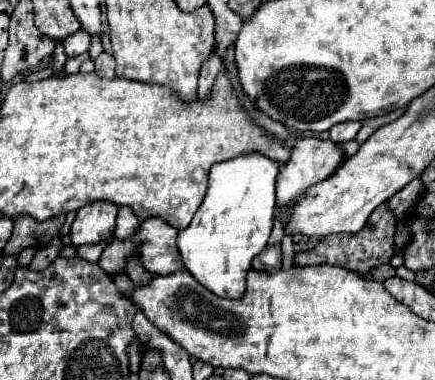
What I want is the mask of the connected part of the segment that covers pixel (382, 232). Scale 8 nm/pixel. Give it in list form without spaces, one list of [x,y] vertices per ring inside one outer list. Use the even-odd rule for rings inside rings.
[[[381,205],[373,211],[369,223],[365,223],[365,227],[359,233],[353,235],[329,235],[325,239],[321,239],[321,243],[307,251],[307,253],[297,253],[295,255],[295,263],[297,265],[321,265],[321,263],[329,263],[329,265],[339,265],[345,267],[349,271],[357,271],[357,273],[367,273],[377,265],[389,263],[389,259],[395,253],[395,217],[391,215],[391,211]]]

